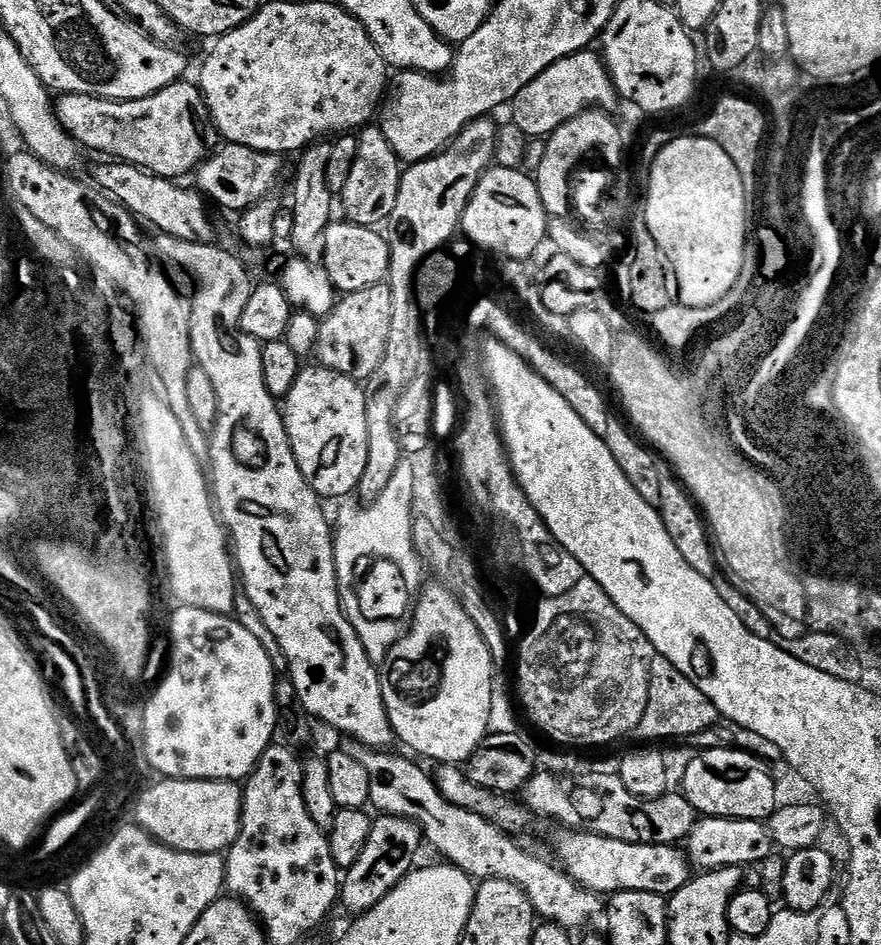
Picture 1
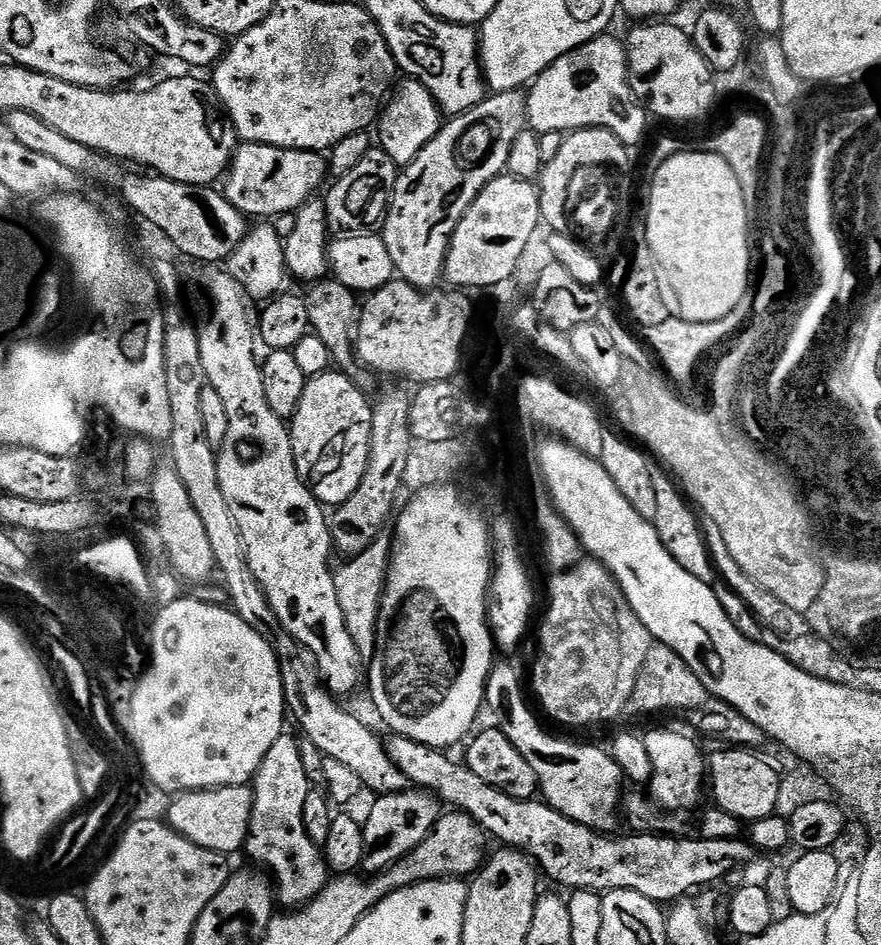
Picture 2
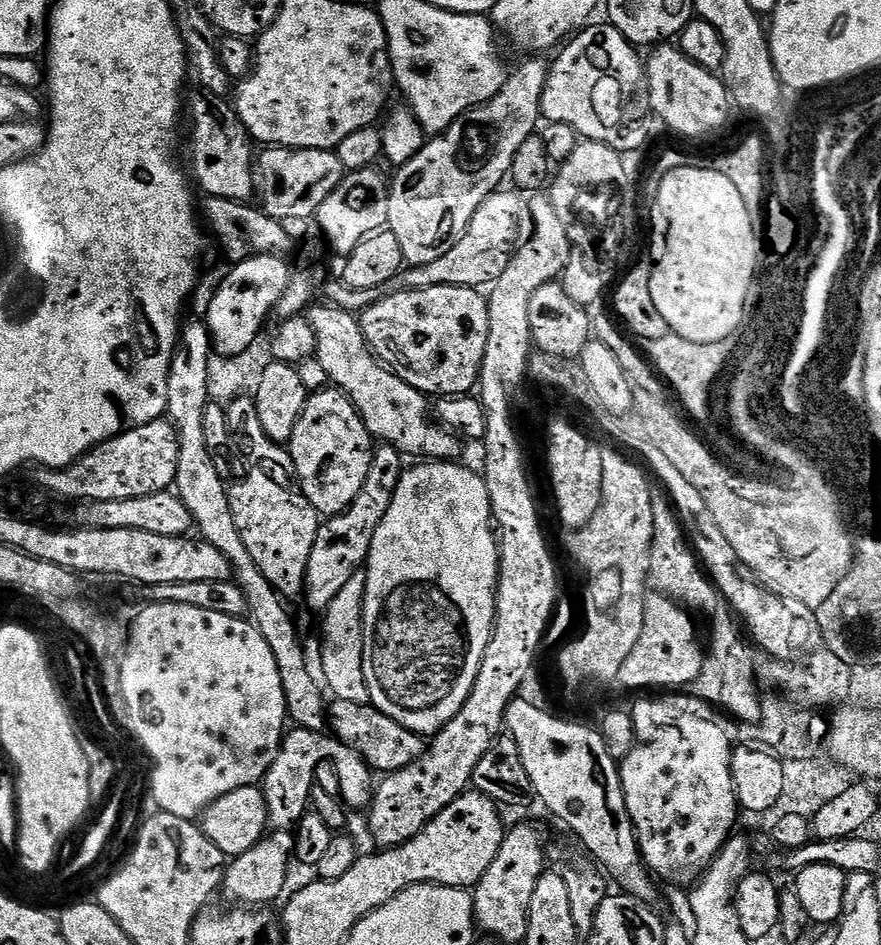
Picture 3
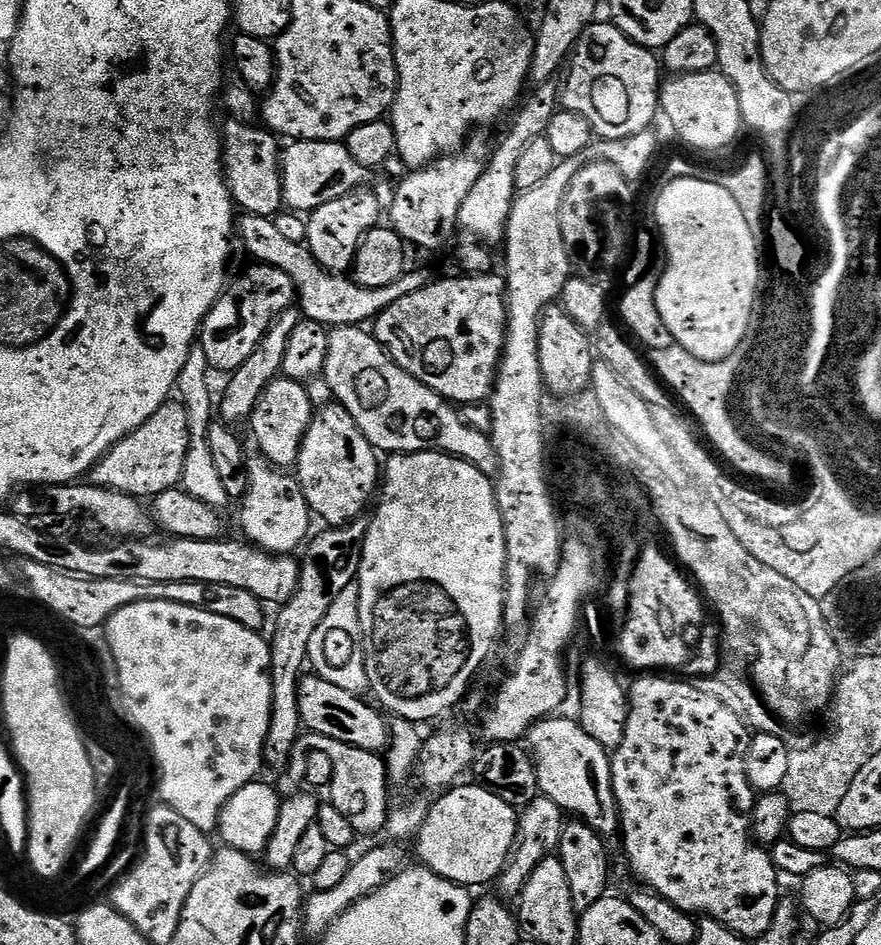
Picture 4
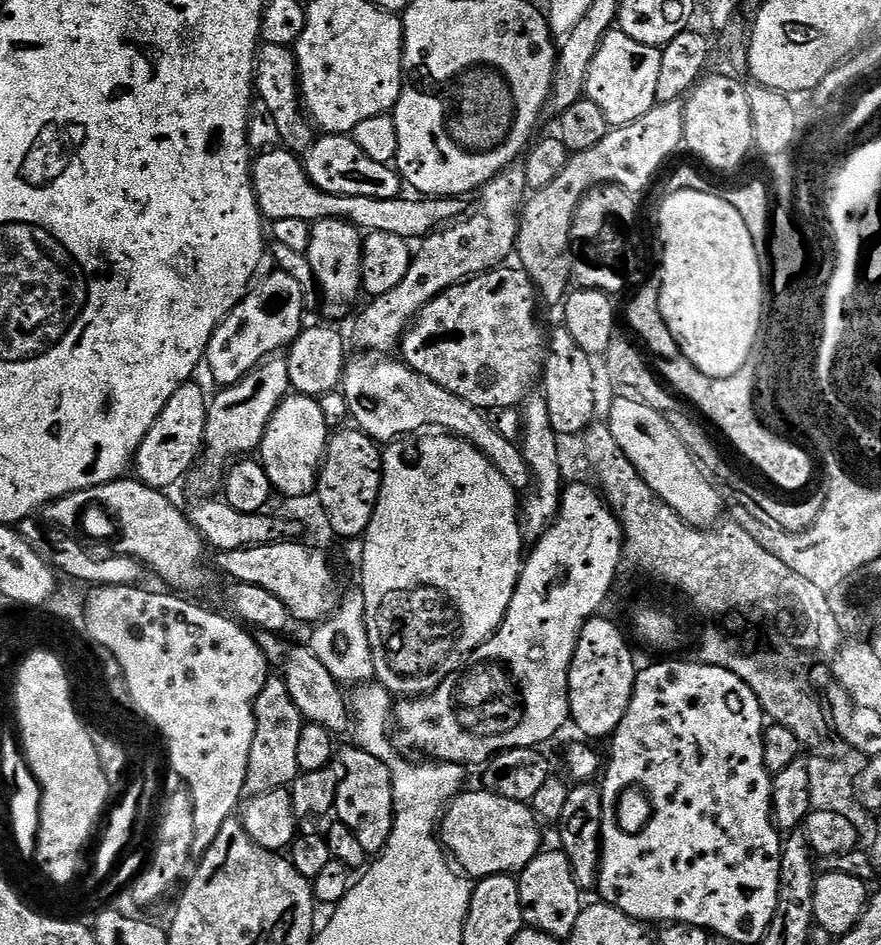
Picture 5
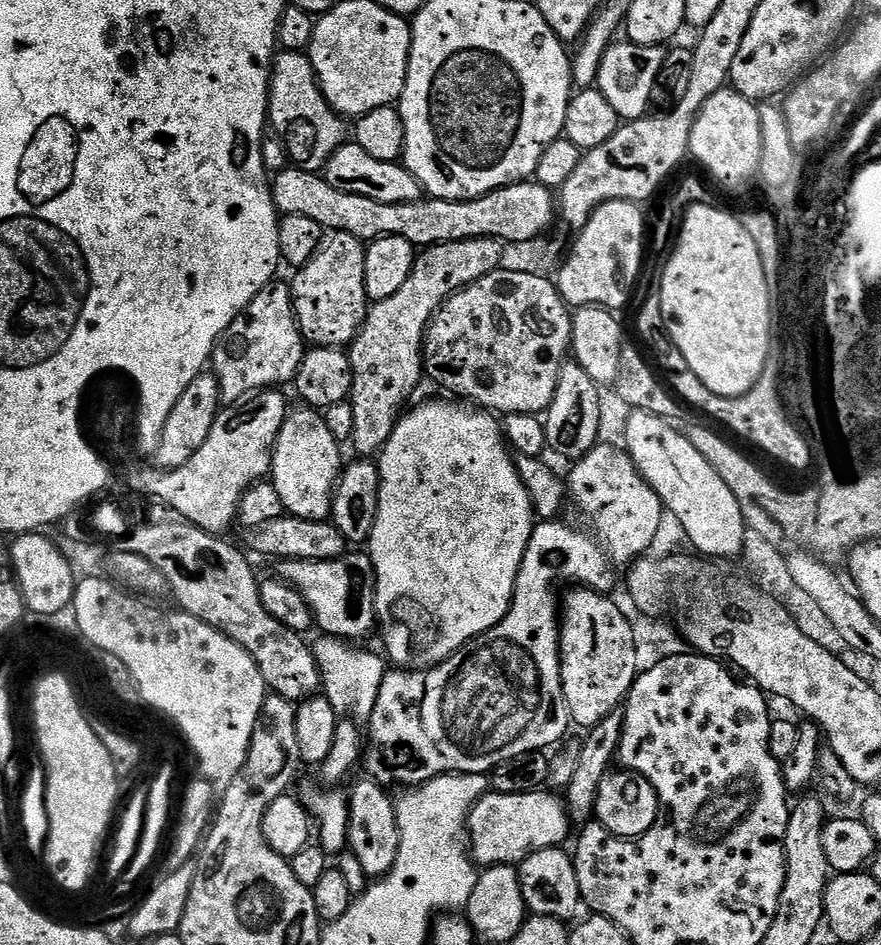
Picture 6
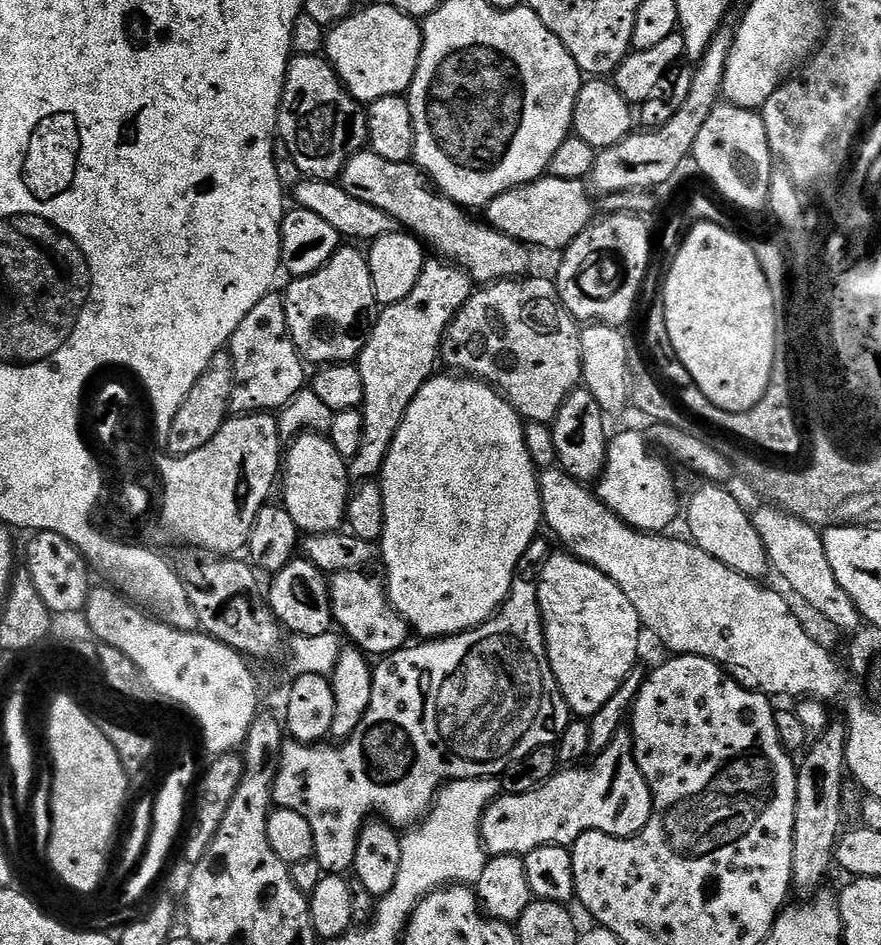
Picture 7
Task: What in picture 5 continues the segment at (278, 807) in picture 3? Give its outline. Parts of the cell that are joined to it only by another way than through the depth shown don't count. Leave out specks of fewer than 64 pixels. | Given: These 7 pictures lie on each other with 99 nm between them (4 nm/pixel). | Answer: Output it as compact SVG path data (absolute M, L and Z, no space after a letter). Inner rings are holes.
M351 746L344 753L339 753L339 763L344 765L344 777L338 786L338 798L334 809L339 823L354 830L362 850L369 854L384 851L386 842L390 842L390 830L394 826L394 794L390 770L374 754L366 754L359 746Z

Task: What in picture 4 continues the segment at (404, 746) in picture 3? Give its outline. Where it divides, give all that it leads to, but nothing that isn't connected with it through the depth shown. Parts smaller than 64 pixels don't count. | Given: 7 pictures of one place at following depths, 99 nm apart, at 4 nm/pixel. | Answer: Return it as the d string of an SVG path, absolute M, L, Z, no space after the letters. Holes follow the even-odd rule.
M305 674L300 677L298 690L300 723L311 735L325 736L334 742L342 742L346 746L380 754L387 749L390 724L387 719L384 721L383 711L375 707L372 709L366 701L367 699L350 694L350 690L341 690L339 686L333 686L321 676Z

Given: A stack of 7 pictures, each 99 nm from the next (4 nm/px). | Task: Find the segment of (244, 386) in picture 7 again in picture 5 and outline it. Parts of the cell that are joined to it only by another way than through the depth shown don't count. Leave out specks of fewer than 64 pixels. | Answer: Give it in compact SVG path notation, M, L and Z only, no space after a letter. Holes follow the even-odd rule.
M272 270L269 276L261 275L249 288L248 293L230 310L230 314L212 331L206 353L206 368L212 380L220 388L228 388L244 380L265 360L283 353L295 342L304 321L304 299L306 293L290 274Z

